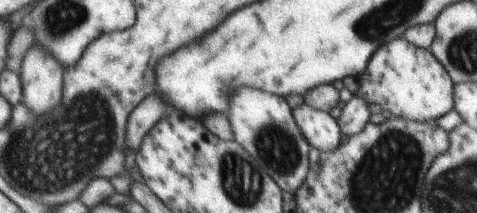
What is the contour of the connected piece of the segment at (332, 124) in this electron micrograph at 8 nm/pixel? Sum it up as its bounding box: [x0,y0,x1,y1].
[292,101,341,152]

